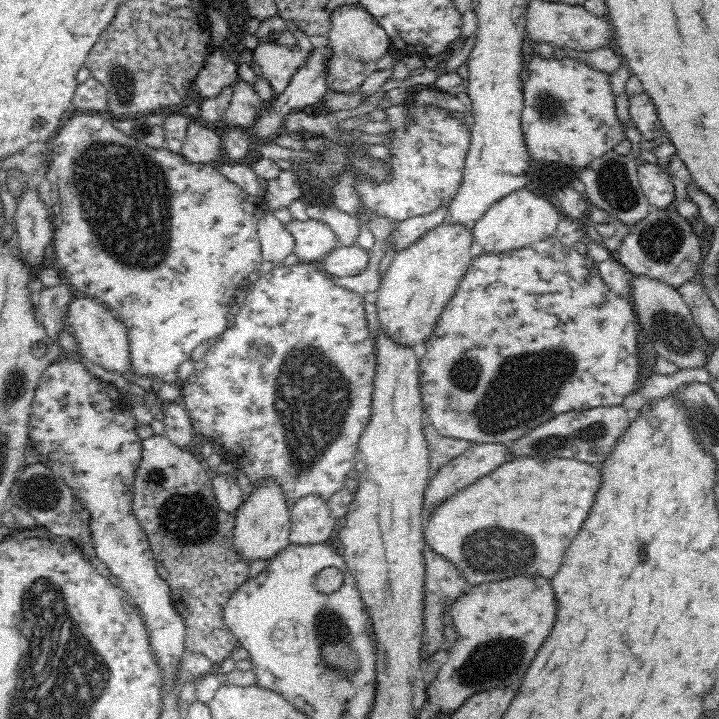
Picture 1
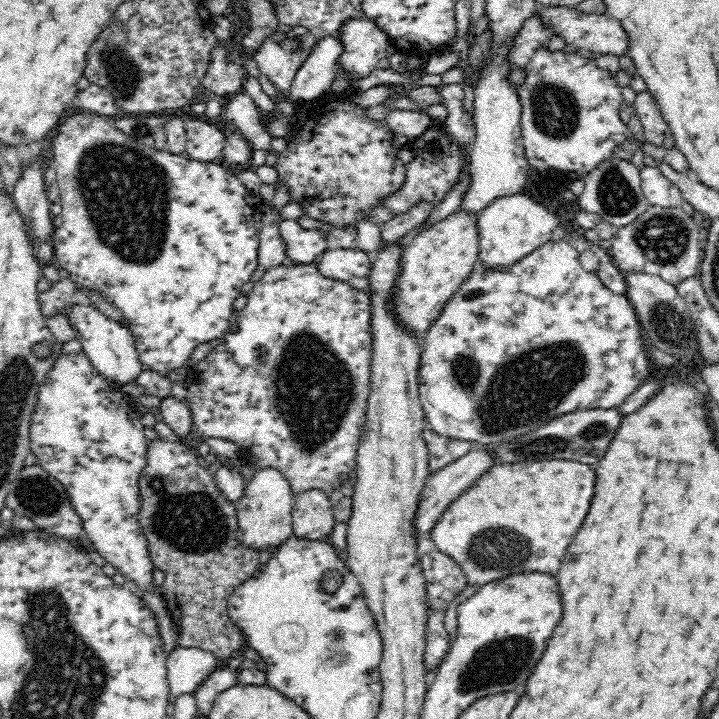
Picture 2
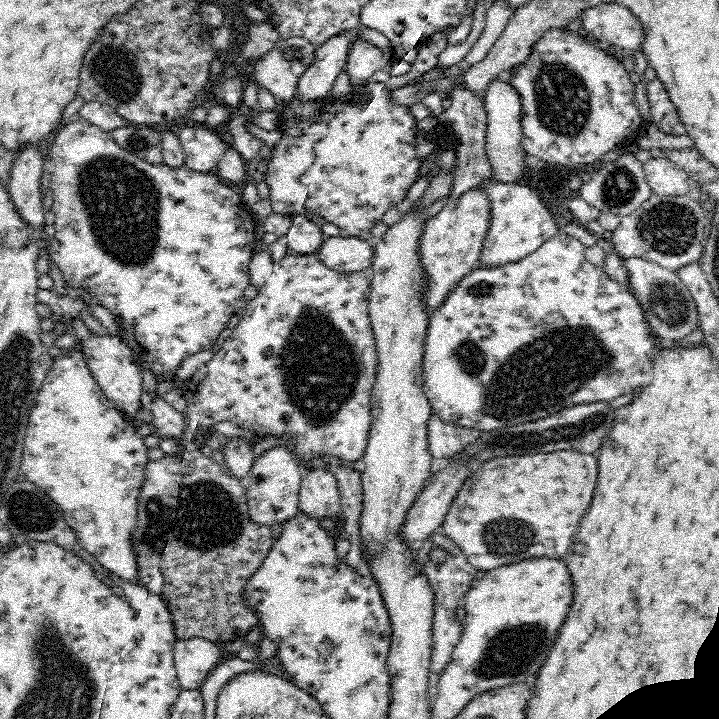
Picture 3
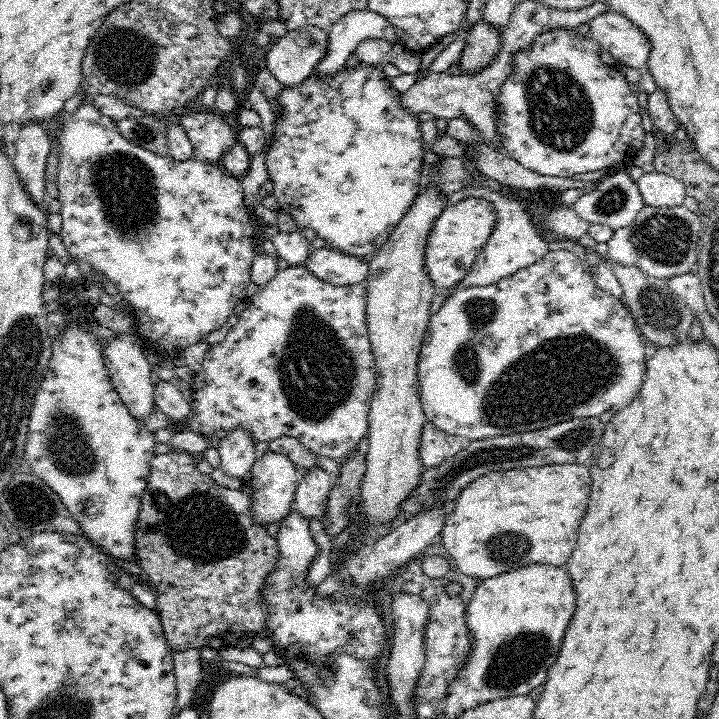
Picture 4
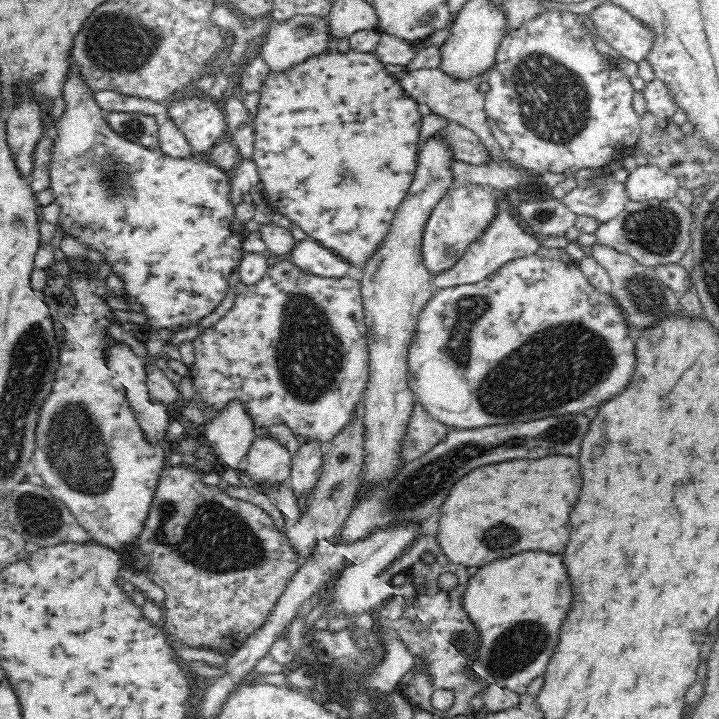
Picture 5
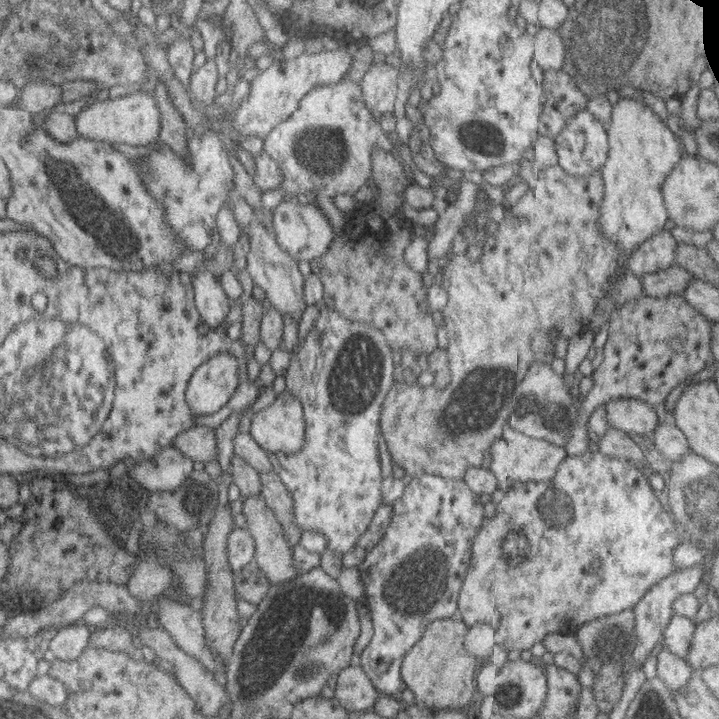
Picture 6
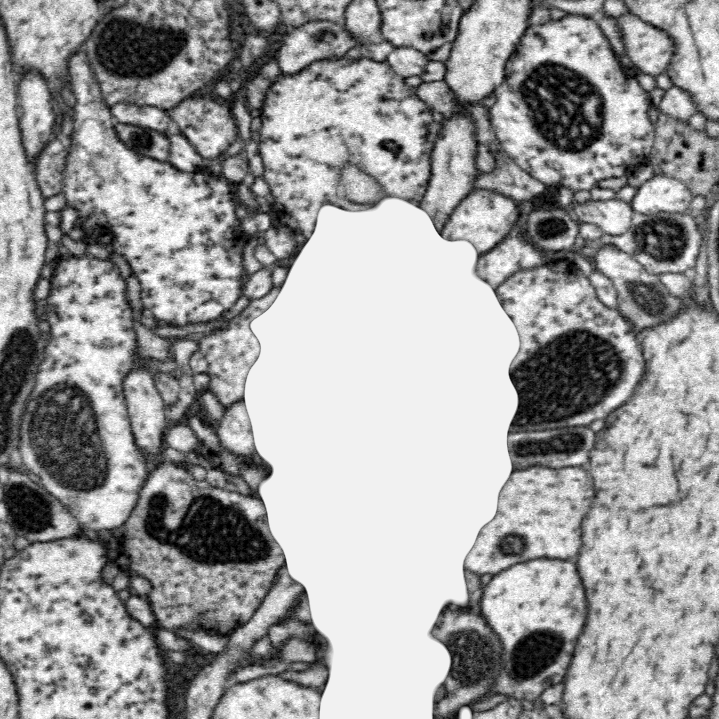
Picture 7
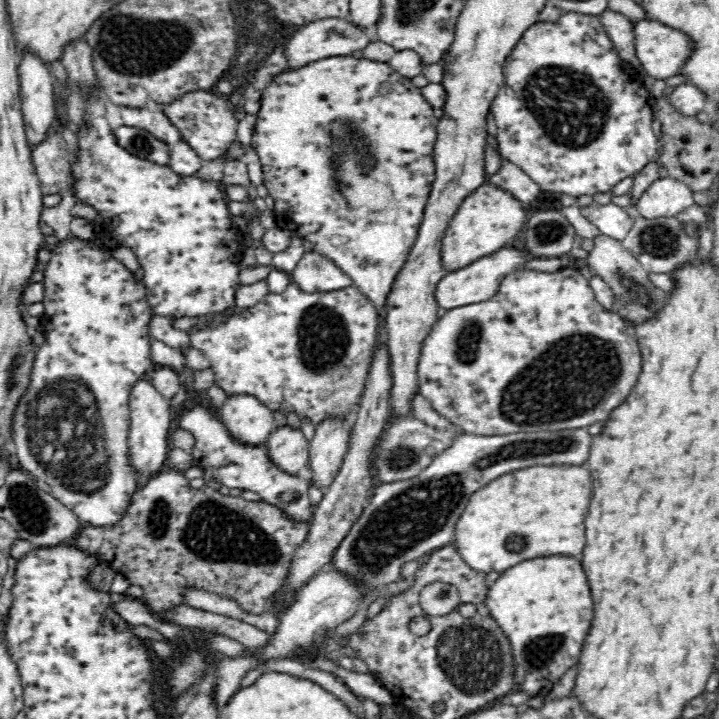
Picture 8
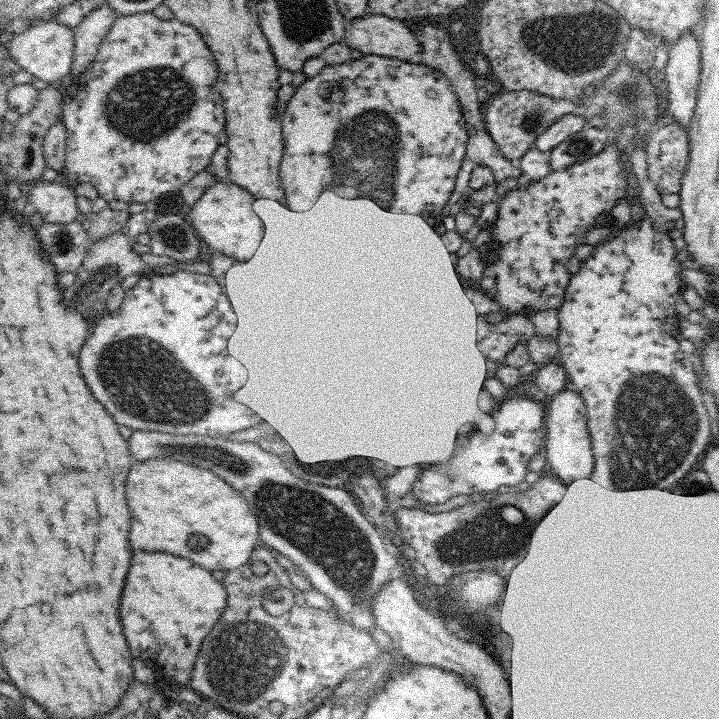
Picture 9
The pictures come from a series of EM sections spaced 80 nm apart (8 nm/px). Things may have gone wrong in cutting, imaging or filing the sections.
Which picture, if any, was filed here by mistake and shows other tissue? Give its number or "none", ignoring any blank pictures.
6

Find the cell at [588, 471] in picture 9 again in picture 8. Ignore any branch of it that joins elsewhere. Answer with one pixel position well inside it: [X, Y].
[151, 418]

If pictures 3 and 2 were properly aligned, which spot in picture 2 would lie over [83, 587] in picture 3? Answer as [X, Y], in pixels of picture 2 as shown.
[88, 576]

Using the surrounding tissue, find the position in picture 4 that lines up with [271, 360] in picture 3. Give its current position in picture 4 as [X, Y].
[266, 371]

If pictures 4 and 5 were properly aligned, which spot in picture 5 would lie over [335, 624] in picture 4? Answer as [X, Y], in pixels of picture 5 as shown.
[345, 633]

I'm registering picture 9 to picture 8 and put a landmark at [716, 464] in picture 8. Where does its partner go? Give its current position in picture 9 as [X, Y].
[2, 464]

